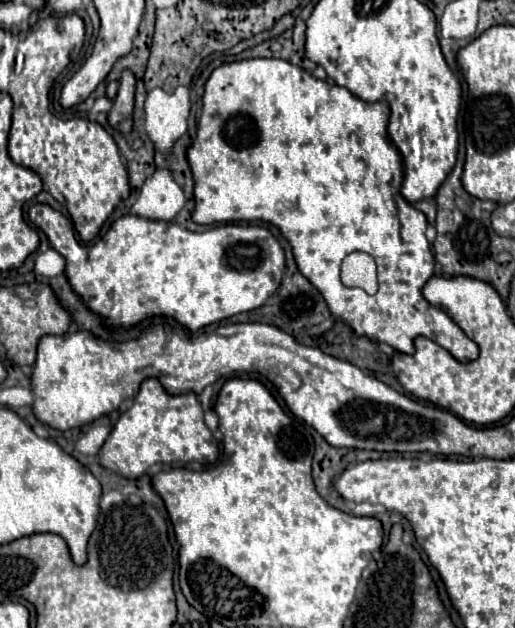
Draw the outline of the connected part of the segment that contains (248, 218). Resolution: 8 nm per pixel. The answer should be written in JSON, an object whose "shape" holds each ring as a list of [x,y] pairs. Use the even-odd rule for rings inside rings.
{"shape":[[[248,58],[248,60],[236,60],[236,62],[228,62],[228,64],[218,66],[204,84],[202,116],[198,120],[196,138],[194,138],[192,146],[186,150],[186,158],[188,158],[188,164],[190,164],[192,176],[194,176],[194,202],[196,202],[196,206],[194,206],[194,212],[192,212],[192,220],[196,224],[252,222],[252,220],[262,220],[262,222],[274,224],[284,234],[284,238],[290,242],[292,254],[294,254],[294,260],[296,260],[296,266],[298,266],[300,274],[306,280],[312,280],[312,284],[316,284],[316,290],[324,296],[332,316],[342,318],[354,330],[356,336],[366,336],[366,338],[370,338],[374,342],[384,342],[384,344],[388,344],[394,350],[404,352],[404,354],[414,354],[414,338],[416,336],[426,336],[426,338],[438,342],[442,348],[446,348],[460,362],[476,360],[478,358],[478,344],[474,340],[470,340],[464,334],[464,330],[460,326],[456,326],[456,322],[446,312],[442,312],[438,308],[432,308],[422,296],[422,286],[434,274],[434,256],[430,252],[430,242],[424,236],[426,216],[420,210],[416,210],[414,206],[410,206],[400,194],[402,158],[400,158],[400,152],[394,148],[394,144],[388,138],[388,132],[386,132],[388,118],[390,118],[390,108],[388,108],[386,102],[364,102],[364,100],[352,96],[346,88],[330,84],[326,80],[318,80],[310,72],[306,72],[304,68],[296,68],[294,64],[290,64],[286,60],[280,60],[280,58]],[[238,120],[244,122],[244,134],[236,134],[236,132],[232,134],[232,126],[236,126]],[[354,250],[366,252],[376,260],[376,266],[378,266],[378,292],[374,296],[368,296],[360,288],[346,288],[340,282],[340,262],[342,262],[342,258],[346,254],[350,254]]]}

